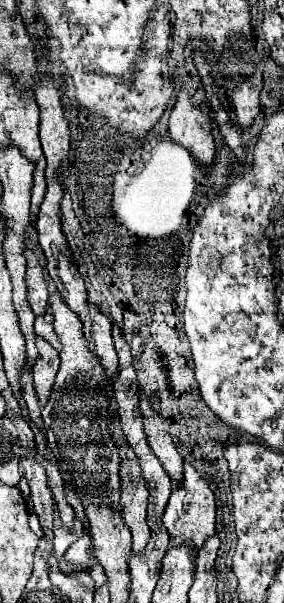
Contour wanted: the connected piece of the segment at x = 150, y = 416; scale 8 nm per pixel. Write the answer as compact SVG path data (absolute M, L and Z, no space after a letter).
M143 403L139 407L143 413L143 425L145 425L145 435L147 435L149 447L163 463L169 477L173 481L179 481L183 477L183 457L179 455L171 433L167 431L161 415L153 407L145 407Z

